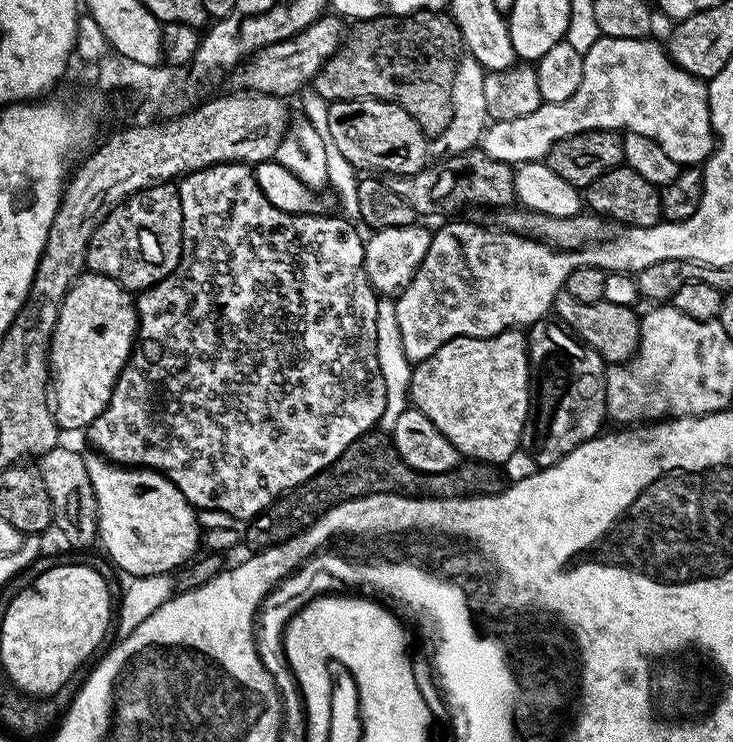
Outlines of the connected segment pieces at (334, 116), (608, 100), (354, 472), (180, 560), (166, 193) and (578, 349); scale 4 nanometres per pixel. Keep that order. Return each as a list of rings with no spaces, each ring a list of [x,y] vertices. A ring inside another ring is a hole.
[[[334,100],[327,105],[328,128],[327,139],[333,140],[338,146],[338,151],[346,157],[358,170],[367,170],[372,174],[384,174],[389,177],[413,176],[425,171],[427,160],[430,160],[430,140],[424,135],[424,131],[414,122],[406,110],[402,110],[397,104],[391,104],[389,100]]]
[[[599,36],[593,46],[590,47],[589,52],[584,54],[582,82],[578,82],[578,90],[574,90],[574,94],[570,94],[570,98],[566,102],[554,102],[553,104],[542,103],[532,114],[525,114],[520,118],[513,118],[509,121],[491,121],[485,127],[484,133],[480,135],[478,148],[484,155],[494,158],[498,162],[506,162],[513,166],[519,166],[543,161],[547,157],[548,151],[558,142],[562,142],[562,138],[570,138],[574,134],[582,134],[583,132],[593,132],[599,128],[605,130],[623,130],[624,132],[633,132],[634,134],[646,134],[646,138],[654,138],[654,142],[658,142],[658,146],[662,146],[662,151],[666,153],[666,158],[670,158],[675,164],[681,166],[703,165],[714,147],[714,133],[712,131],[712,123],[710,122],[710,106],[708,105],[708,85],[705,81],[700,80],[696,76],[691,76],[686,70],[679,68],[672,61],[672,57],[668,55],[667,47],[661,41],[659,44],[656,38],[639,40],[638,38],[610,38],[609,36]]]
[[[373,430],[362,433],[358,439],[350,442],[350,446],[346,446],[346,450],[342,450],[342,454],[338,454],[338,458],[334,458],[334,462],[330,462],[330,466],[314,473],[313,476],[298,486],[289,488],[284,495],[277,496],[263,512],[259,512],[247,521],[245,528],[248,529],[243,529],[242,540],[245,545],[248,543],[249,549],[252,550],[269,548],[272,544],[281,544],[294,538],[294,534],[298,534],[304,525],[312,523],[316,517],[325,512],[327,508],[332,507],[333,504],[341,504],[343,500],[353,500],[356,496],[378,494],[379,492],[397,492],[403,496],[497,496],[498,493],[503,492],[508,487],[509,483],[508,475],[504,473],[501,465],[487,464],[481,460],[461,462],[455,468],[445,472],[419,472],[411,468],[400,457],[391,435]]]
[[[99,454],[91,455],[85,455],[84,461],[96,495],[99,547],[104,547],[109,558],[122,571],[128,572],[129,577],[162,576],[185,567],[201,551],[202,529],[197,509],[184,497],[182,490],[178,490],[178,486],[167,480],[162,472],[150,468],[121,466],[105,460]]]
[[[161,182],[143,188],[132,196],[127,196],[111,214],[94,230],[94,238],[88,243],[87,271],[97,272],[117,280],[121,288],[143,290],[152,287],[159,280],[165,280],[180,264],[182,251],[182,206],[180,205],[180,189],[175,183]]]
[[[545,318],[527,329],[528,374],[530,377],[530,423],[522,441],[523,447],[540,468],[551,464],[601,435],[606,424],[606,362],[583,340],[577,338],[558,318]]]

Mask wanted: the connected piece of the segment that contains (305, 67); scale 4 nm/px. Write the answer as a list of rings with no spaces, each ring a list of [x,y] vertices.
[[[321,14],[316,23],[309,28],[303,28],[298,34],[282,42],[274,42],[260,52],[254,53],[235,73],[237,74],[235,87],[240,90],[289,98],[288,96],[302,91],[307,84],[309,87],[315,81],[318,70],[339,50],[345,35],[346,24],[341,17],[335,14]]]

